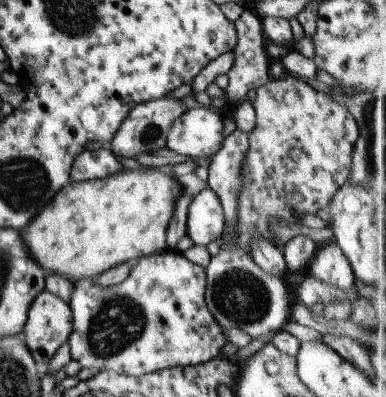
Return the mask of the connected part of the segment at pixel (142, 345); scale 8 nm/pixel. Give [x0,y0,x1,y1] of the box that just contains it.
[68,249,227,377]

